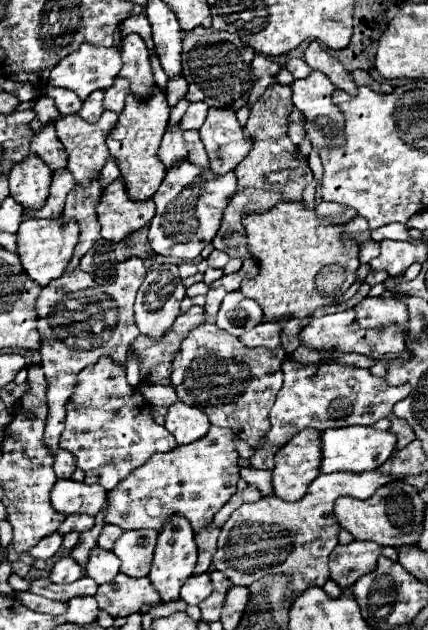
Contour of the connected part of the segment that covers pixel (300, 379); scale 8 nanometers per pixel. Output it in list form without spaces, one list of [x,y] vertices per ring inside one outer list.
[[[294,360],[282,362],[284,384],[270,410],[270,430],[264,434],[260,444],[254,448],[248,460],[252,468],[272,470],[272,456],[282,448],[296,432],[304,428],[328,430],[344,426],[370,426],[380,418],[392,414],[396,402],[410,394],[410,384],[390,386],[382,378],[372,376],[364,368],[336,366],[336,364],[300,364]]]

